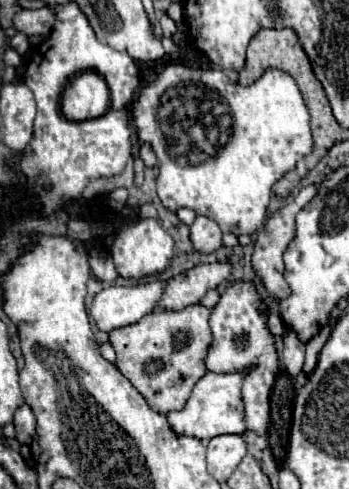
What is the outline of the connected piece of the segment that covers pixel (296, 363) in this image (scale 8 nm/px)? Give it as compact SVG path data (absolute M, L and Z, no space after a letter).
M294 330L284 334L284 370L288 376L296 378L304 364L304 342L300 342Z

